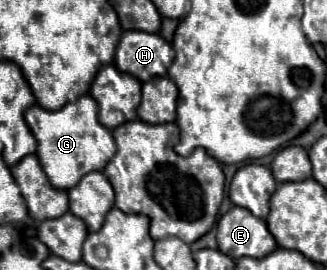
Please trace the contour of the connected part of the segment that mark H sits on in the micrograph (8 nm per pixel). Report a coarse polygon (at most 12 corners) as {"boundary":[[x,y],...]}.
{"boundary":[[123,32],[115,66],[141,82],[165,76],[173,48],[163,36]]}

